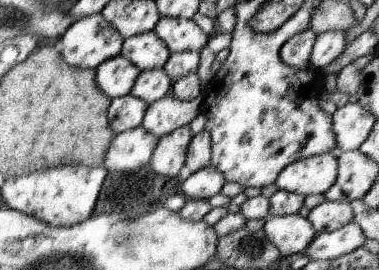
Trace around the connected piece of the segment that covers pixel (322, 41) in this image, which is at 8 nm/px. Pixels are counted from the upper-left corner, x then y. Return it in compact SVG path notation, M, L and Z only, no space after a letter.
M331 30L317 35L309 65L319 70L329 66L347 46L346 34L345 30Z

